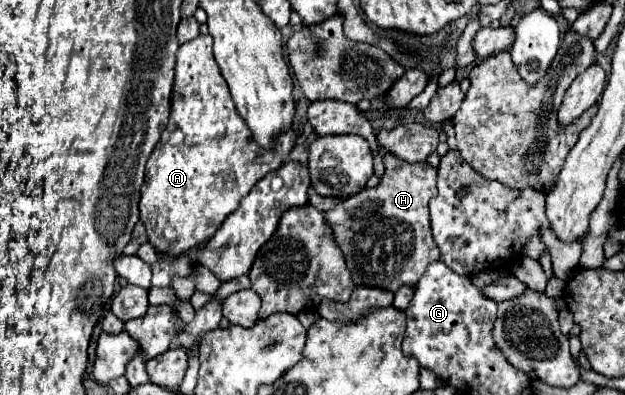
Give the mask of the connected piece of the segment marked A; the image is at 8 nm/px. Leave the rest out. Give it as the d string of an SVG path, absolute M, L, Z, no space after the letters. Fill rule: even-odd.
M199 35L177 51L171 117L165 133L147 161L139 209L149 243L171 257L179 257L191 247L209 241L253 185L285 163L299 137L297 127L291 125L287 133L277 137L271 149L253 143L251 131L239 117L229 87L215 63L211 35ZM173 127L185 135L183 143L175 147L169 143Z

